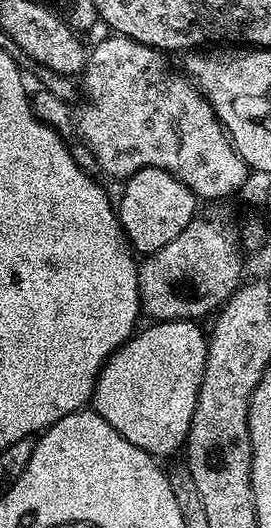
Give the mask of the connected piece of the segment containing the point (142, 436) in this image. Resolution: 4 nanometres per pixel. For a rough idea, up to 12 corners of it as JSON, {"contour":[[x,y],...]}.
{"contour":[[150,325],[110,354],[91,404],[148,456],[189,439],[209,341]]}

